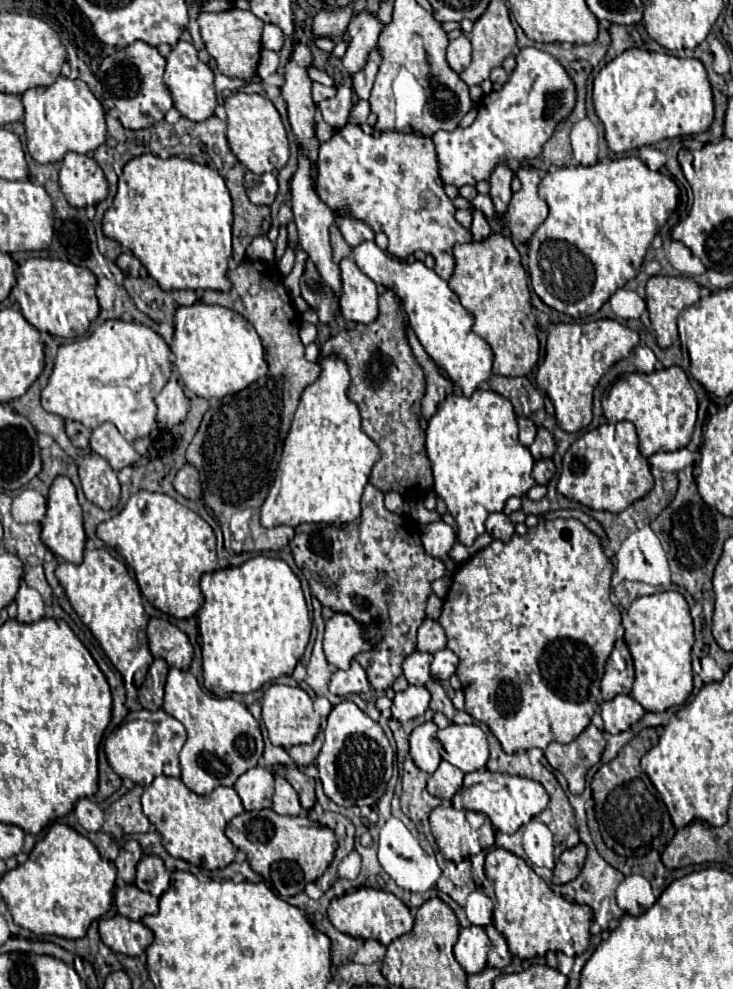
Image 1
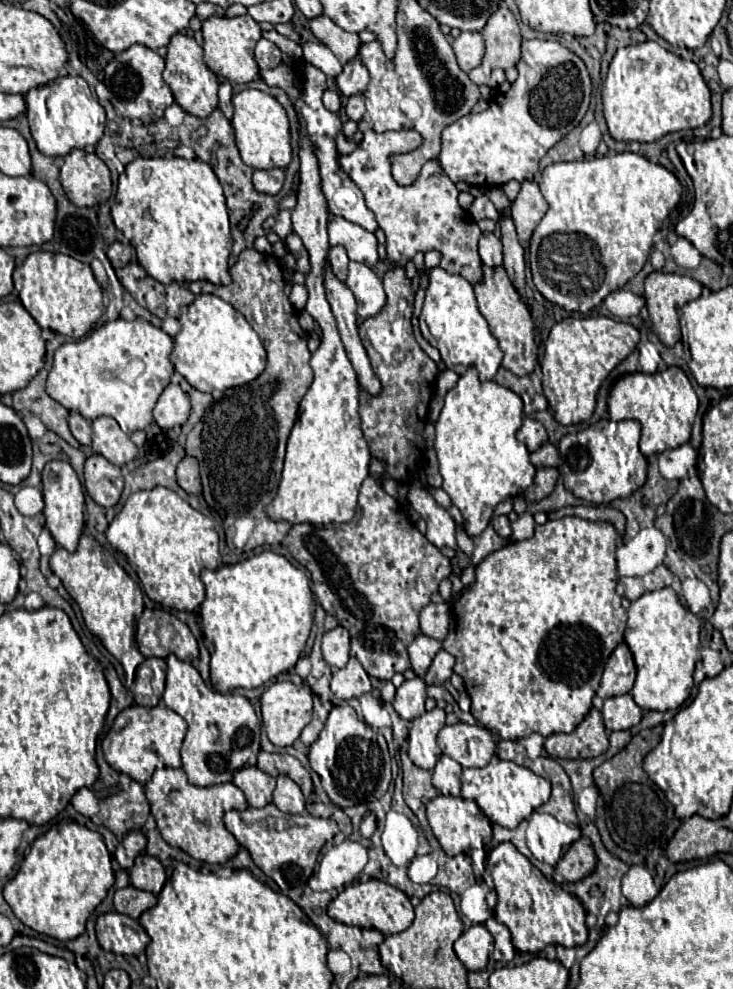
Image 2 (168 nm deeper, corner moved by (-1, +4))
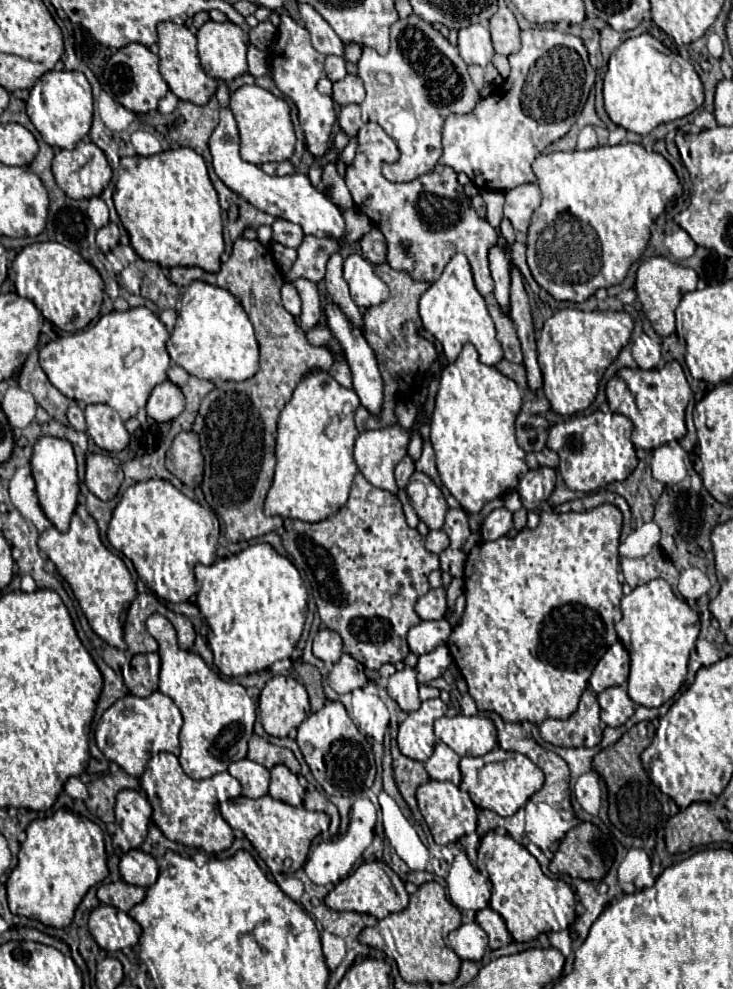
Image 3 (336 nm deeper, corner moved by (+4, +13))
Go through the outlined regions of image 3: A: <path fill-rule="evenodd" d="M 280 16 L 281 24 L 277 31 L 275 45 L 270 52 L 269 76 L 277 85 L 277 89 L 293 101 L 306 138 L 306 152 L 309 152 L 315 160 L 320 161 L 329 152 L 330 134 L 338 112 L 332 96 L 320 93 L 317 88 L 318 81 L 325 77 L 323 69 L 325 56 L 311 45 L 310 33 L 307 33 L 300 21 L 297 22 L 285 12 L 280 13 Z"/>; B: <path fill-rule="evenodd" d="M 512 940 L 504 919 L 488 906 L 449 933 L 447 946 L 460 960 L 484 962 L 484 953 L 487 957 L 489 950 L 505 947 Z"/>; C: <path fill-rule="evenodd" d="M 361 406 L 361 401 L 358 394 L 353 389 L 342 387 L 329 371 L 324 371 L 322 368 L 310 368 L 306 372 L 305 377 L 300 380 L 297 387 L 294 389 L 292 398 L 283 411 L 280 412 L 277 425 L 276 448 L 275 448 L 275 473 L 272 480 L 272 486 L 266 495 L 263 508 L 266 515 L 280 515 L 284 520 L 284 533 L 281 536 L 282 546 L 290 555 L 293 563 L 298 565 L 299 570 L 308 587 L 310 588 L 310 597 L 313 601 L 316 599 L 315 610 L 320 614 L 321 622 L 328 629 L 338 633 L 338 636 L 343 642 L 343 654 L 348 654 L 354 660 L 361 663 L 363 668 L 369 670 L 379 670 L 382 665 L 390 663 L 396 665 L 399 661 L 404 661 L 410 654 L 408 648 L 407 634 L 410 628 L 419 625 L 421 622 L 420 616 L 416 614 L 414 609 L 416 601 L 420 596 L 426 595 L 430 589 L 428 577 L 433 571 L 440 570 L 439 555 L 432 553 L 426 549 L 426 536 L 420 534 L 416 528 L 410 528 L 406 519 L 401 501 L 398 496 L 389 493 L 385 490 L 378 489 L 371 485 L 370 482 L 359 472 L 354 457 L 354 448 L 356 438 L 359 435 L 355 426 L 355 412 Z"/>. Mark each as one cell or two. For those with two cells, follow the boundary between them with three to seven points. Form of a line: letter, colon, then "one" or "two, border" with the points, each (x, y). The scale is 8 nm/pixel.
A: one
B: two, border (473, 917), (487, 935), (488, 951)
C: two, border (358, 472), (353, 476), (345, 503), (336, 512), (314, 522), (299, 518), (283, 518)

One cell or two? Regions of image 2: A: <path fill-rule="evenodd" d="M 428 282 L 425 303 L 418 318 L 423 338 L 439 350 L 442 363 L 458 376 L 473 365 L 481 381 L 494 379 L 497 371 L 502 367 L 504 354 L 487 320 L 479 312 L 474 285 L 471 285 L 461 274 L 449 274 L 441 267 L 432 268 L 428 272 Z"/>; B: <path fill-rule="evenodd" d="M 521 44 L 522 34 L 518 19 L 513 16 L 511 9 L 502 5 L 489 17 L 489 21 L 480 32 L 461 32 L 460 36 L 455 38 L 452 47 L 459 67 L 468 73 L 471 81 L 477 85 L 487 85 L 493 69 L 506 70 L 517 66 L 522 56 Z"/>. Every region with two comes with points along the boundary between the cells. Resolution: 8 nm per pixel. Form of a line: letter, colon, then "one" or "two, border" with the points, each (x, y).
A: one
B: two, border (481, 31), (480, 33), (484, 39), (484, 56), (481, 62), (468, 73)

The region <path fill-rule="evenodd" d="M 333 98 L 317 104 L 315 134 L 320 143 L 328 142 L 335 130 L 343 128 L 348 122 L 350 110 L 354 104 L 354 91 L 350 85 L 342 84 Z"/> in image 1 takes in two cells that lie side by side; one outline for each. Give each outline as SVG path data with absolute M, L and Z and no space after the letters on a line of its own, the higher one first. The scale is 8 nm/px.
M342 84L333 98L328 98L317 104L317 111L321 112L326 125L335 130L343 128L348 122L350 110L354 104L354 91L350 85Z
M317 111L316 115L314 115L315 119L315 134L318 137L318 141L320 143L328 142L330 137L333 136L333 132L335 132L335 128L332 128L330 125L326 125L326 121L324 121L321 112Z

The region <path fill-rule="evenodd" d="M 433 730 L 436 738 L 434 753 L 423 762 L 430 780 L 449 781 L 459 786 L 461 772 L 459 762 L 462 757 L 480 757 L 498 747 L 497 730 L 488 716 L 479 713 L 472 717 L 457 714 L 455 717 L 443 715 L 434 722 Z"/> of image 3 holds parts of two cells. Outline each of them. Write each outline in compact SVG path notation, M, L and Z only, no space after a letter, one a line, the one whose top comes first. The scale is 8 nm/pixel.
M482 713L472 717L443 715L434 722L433 730L436 741L448 745L460 758L480 757L498 747L496 727Z
M436 741L434 753L426 762L423 762L423 765L430 780L449 781L449 783L459 786L461 783L460 759L460 756L448 745Z

